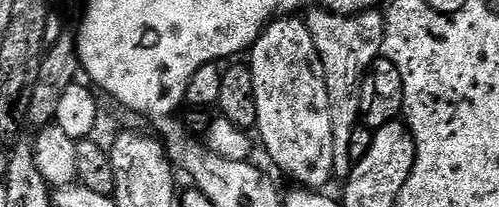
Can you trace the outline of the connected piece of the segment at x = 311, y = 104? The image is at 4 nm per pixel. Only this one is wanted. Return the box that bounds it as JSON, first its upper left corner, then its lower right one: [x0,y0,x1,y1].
[251,16,333,191]

